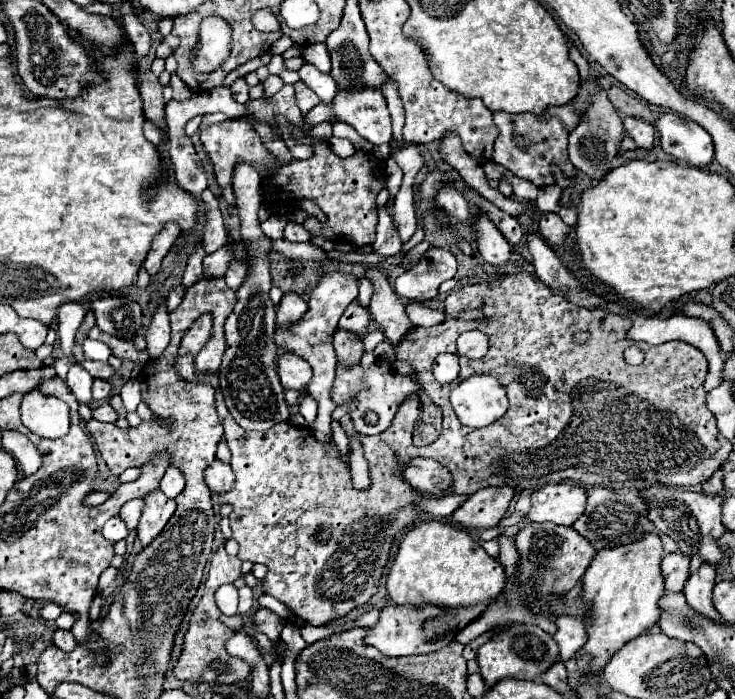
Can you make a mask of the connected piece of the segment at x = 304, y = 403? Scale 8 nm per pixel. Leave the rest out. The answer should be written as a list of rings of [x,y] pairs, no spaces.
[[[305,394],[299,402],[299,414],[307,420],[307,424],[311,424],[317,418],[317,402],[309,394]]]

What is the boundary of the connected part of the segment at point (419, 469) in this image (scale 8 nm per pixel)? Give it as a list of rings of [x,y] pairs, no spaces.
[[[413,458],[401,470],[401,476],[415,492],[423,496],[441,496],[453,486],[451,472],[431,458]]]

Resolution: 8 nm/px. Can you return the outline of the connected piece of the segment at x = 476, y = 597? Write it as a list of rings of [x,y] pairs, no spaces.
[[[417,522],[401,540],[399,552],[387,574],[387,594],[399,606],[435,604],[441,608],[463,608],[489,602],[505,588],[503,566],[491,558],[471,534],[447,522]]]

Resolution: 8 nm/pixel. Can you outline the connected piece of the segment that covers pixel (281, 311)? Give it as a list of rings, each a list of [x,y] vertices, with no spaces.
[[[295,292],[285,294],[277,308],[277,326],[287,326],[291,322],[297,322],[303,316],[303,312],[307,312],[305,300]]]

